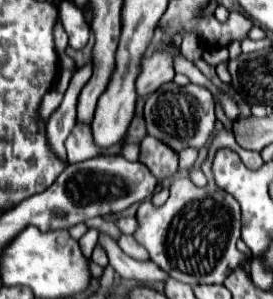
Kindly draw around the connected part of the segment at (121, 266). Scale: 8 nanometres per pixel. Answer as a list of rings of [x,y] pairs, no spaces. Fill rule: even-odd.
[[[101,233],[99,237],[99,243],[105,247],[107,255],[109,255],[109,265],[125,279],[135,279],[135,281],[141,281],[141,283],[147,283],[147,281],[165,281],[169,275],[165,271],[161,271],[153,261],[135,261],[131,257],[127,257],[119,245]]]

